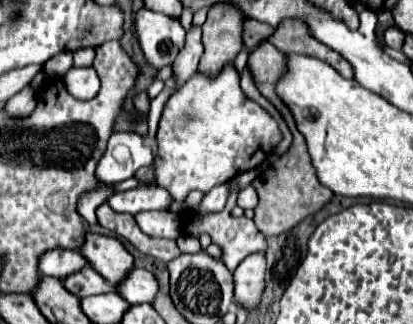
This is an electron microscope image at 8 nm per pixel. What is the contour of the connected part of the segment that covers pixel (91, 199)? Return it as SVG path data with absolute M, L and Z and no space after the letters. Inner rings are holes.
M99 189L97 193L87 193L83 195L79 201L79 211L83 213L83 217L87 219L89 225L97 225L97 215L95 215L95 209L111 197L111 189Z

